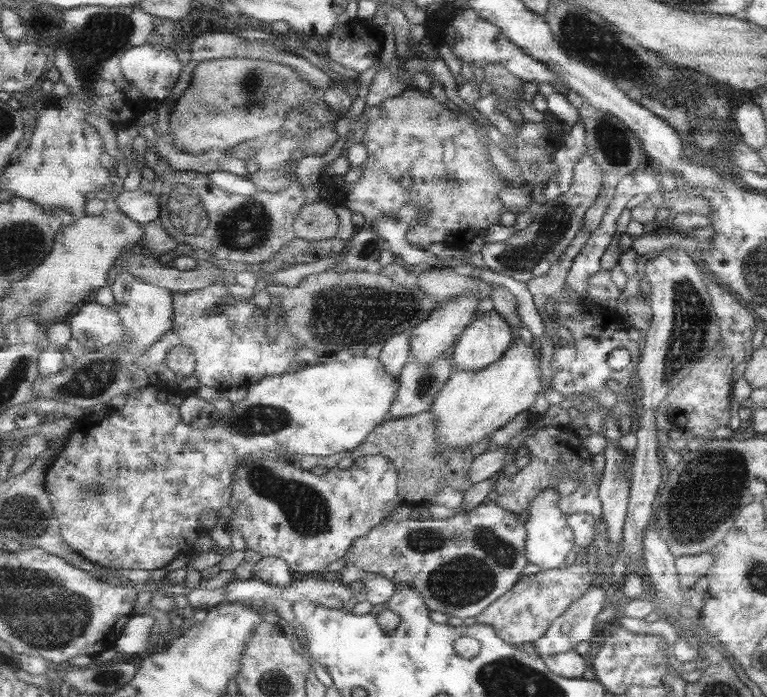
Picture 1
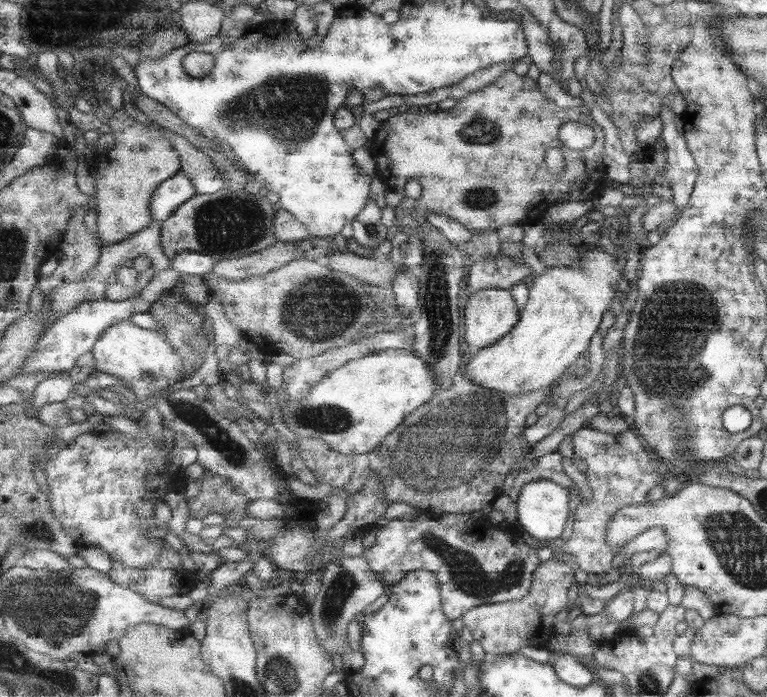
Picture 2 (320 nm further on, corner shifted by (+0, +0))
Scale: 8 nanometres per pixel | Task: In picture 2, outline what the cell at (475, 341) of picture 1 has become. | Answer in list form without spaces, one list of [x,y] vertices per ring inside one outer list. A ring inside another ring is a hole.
[[[490,288],[471,293],[462,313],[464,317],[463,340],[471,348],[490,347],[506,337],[515,328],[521,315],[521,309],[510,289]]]

